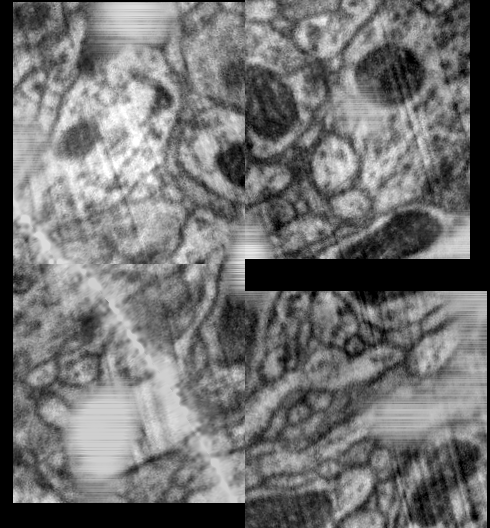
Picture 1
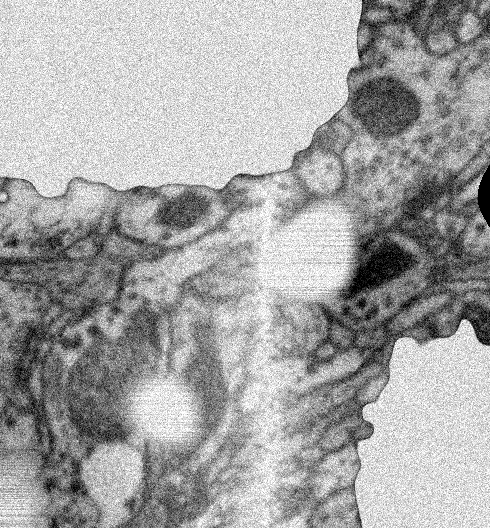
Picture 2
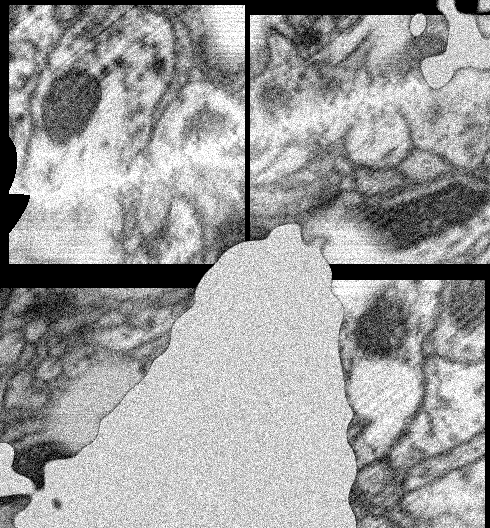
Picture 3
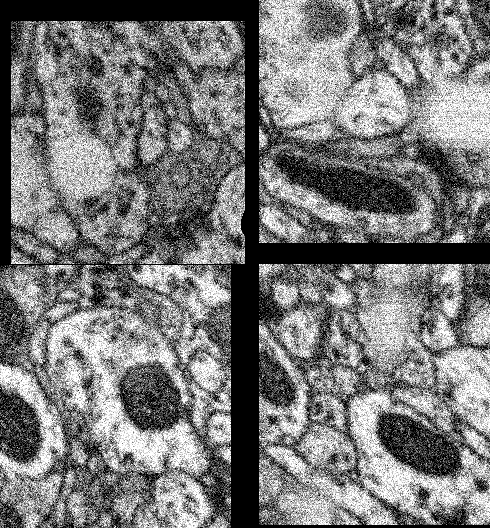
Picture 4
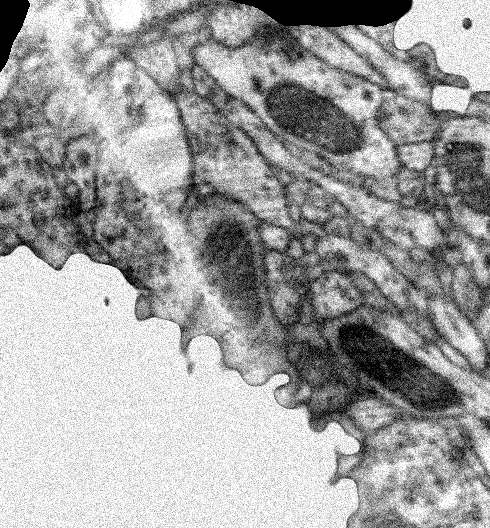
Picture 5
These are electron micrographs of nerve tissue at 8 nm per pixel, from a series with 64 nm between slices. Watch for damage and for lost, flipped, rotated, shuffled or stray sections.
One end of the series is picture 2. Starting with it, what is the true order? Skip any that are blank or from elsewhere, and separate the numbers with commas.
2, 1, 5, 3, 4

